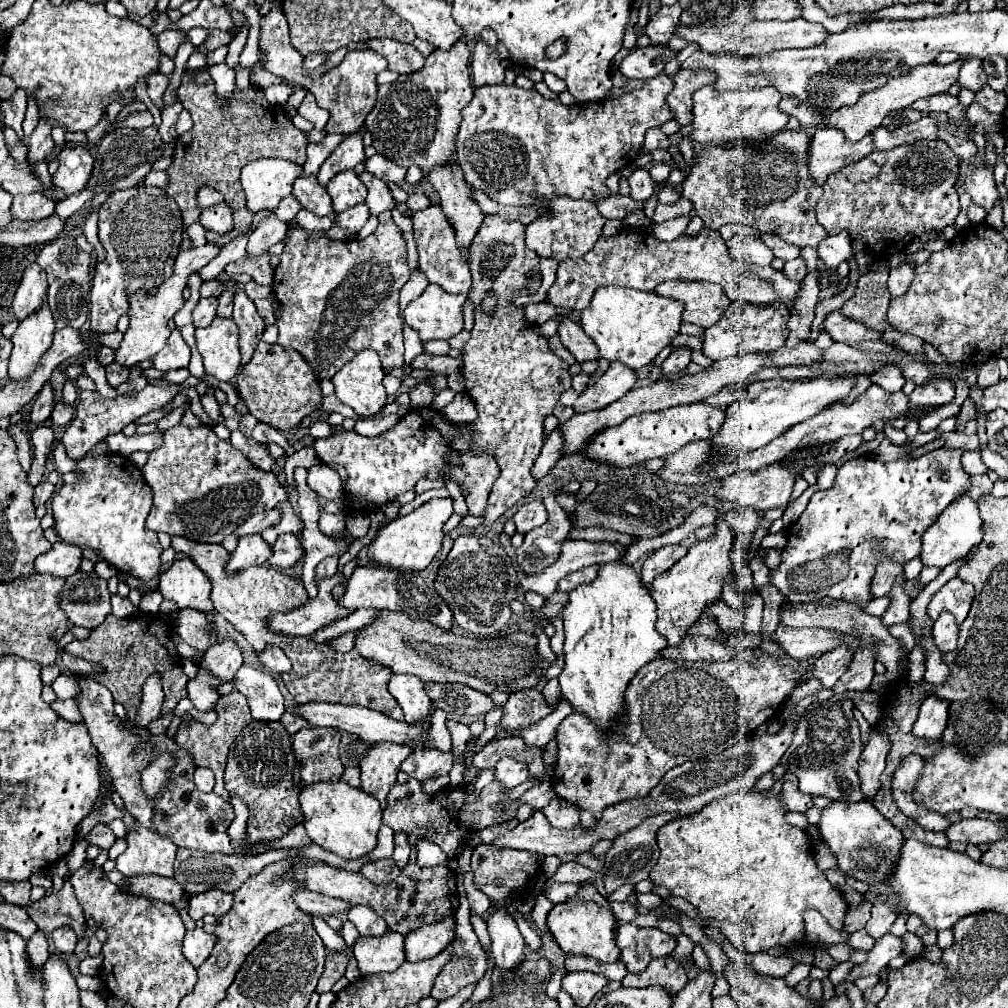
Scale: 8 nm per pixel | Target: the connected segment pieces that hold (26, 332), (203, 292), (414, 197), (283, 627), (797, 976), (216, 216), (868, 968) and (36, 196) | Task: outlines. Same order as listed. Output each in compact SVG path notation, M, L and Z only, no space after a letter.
M44 303L42 311L36 311L30 315L30 319L20 321L16 333L12 335L12 355L8 359L8 377L12 381L28 379L44 353L50 349L54 335L54 319L50 315L50 309Z
M212 279L212 281L204 281L200 287L200 297L218 297L224 291L222 281Z
M414 193L409 195L407 200L408 209L413 209L416 211L426 209L431 203L430 200L421 193Z
M340 575L324 579L322 585L318 585L318 595L314 599L308 599L304 605L294 607L290 611L276 611L268 619L268 627L274 633L298 637L298 635L310 635L318 631L322 625L350 615L350 611L340 607L330 593L332 587L338 585L340 581L342 581Z
M798 963L784 979L786 979L786 983L788 983L788 987L796 987L800 981L804 981L806 977L808 977L808 973L810 973L810 969L812 969L812 965L806 965L806 963Z
M226 203L213 205L201 213L200 223L205 230L224 235L232 229L232 211Z
M884 935L876 939L874 947L866 953L868 959L860 965L854 965L852 971L846 975L844 981L834 985L834 997L846 995L846 983L854 983L858 977L868 977L868 975L880 975L880 971L888 965L892 957L898 957L902 953L902 941L900 937L894 935Z
M26 193L26 195L16 195L14 203L10 207L14 219L22 221L40 221L50 215L54 215L56 203L42 193Z

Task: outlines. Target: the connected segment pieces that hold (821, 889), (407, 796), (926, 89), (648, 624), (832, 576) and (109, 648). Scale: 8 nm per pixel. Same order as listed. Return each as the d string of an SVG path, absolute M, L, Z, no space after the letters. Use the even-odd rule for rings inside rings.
M752 789L748 793L730 793L720 797L702 807L696 815L668 821L656 835L660 857L650 871L652 883L664 885L672 895L688 899L698 907L702 917L738 923L746 935L748 953L790 945L794 941L800 943L804 939L804 911L808 909L820 911L834 929L842 929L848 903L816 867L810 837L804 829L786 821L788 811L784 807L786 805L780 795L768 795L768 791Z
M410 779L406 785L394 785L388 795L388 807L384 809L382 821L390 825L396 833L402 831L408 837L408 845L412 851L418 851L418 841L428 839L436 843L448 859L456 857L458 851L468 843L468 839L486 827L510 821L516 817L516 811L520 805L530 805L534 809L542 809L550 799L554 797L554 789L550 785L534 785L528 789L520 799L510 799L504 787L496 781L488 787L484 787L480 793L476 793L474 785L458 785L458 787L444 787L436 793L426 793L420 781ZM498 805L504 805L504 809L498 809Z
M960 59L950 63L950 65L936 65L936 63L930 63L930 65L922 65L922 67L914 67L914 71L902 75L902 77L894 77L890 79L886 85L874 89L874 91L868 91L868 93L862 93L858 103L852 105L852 107L840 107L832 113L824 113L822 119L820 119L820 125L822 127L834 127L834 129L840 129L844 133L844 137L852 143L860 141L864 135L868 135L874 127L878 127L882 123L882 119L892 113L892 111L900 111L900 109L906 109L910 107L916 99L922 99L922 97L930 97L930 95L938 95L938 93L946 93L948 87L952 83L956 83L958 79L958 67L960 67Z
M622 561L600 565L598 577L588 585L578 585L570 593L570 601L564 607L566 665L558 677L562 699L566 699L576 713L586 715L606 737L614 737L616 727L620 727L620 721L626 721L622 711L626 711L624 693L628 683L634 679L634 675L642 665L656 659L668 647L666 639L662 639L662 635L658 635L658 631L654 629L654 623L656 623L656 603L650 599L648 591L636 577L634 569L626 567Z
M940 447L922 455L920 459L882 463L872 457L856 457L844 463L836 473L834 485L826 491L816 491L804 513L794 523L798 527L792 527L796 531L788 535L788 545L782 549L782 563L778 569L770 571L772 585L776 585L790 603L804 603L820 597L846 599L856 605L870 601L870 579L882 557L890 557L896 563L906 563L918 557L922 551L922 533L938 519L938 515L954 501L954 497L966 491L970 485L968 475L962 471L960 457L962 449L950 451ZM944 473L948 475L946 483L942 479Z
M108 615L102 625L98 625L92 635L84 641L74 639L64 647L66 653L82 657L86 661L98 661L106 667L106 675L100 679L104 687L110 689L114 701L128 707L138 707L138 699L142 697L142 683L150 671L162 673L162 687L166 695L166 703L162 707L162 713L174 711L178 701L186 697L186 675L180 665L178 651L172 643L172 625L162 619L160 615L138 615L138 617L124 617L118 619L114 615Z

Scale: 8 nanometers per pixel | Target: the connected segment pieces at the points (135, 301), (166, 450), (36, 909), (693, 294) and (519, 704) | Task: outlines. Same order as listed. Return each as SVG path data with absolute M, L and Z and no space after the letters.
M206 243L202 247L196 247L196 249L190 249L190 251L180 251L178 255L178 263L174 265L174 275L170 279L166 279L160 287L156 287L154 291L146 293L146 291L140 291L140 293L134 293L130 297L130 327L128 331L124 333L124 339L116 351L116 363L120 365L126 365L126 367L132 367L136 363L142 363L144 359L156 355L168 335L170 335L170 329L168 329L168 319L174 317L174 313L178 313L182 307L184 307L184 297L182 297L182 289L186 287L188 283L188 275L194 273L194 271L200 271L204 265L208 265L218 253L220 253L220 245L216 243Z
M176 425L172 429L166 429L164 445L150 453L148 463L142 467L142 473L154 495L146 527L156 533L180 535L202 543L222 543L226 535L234 533L234 527L238 527L238 523L244 523L250 515L268 511L278 501L286 499L286 489L272 473L258 471L254 465L250 465L250 461L244 459L240 451L232 447L230 441L218 439L208 425L198 425L194 429Z
M66 881L56 895L52 893L40 901L32 901L32 905L24 909L38 923L40 931L52 933L56 927L62 925L70 925L76 931L77 937L82 937L86 931L82 907L74 895L74 887L70 885L70 881Z
M664 281L654 289L658 295L678 299L684 303L682 321L694 323L702 329L712 327L728 307L722 287L706 281Z
M522 689L508 697L504 707L504 717L500 721L500 727L516 729L524 725L532 725L546 717L552 709L546 705L544 697L536 689Z

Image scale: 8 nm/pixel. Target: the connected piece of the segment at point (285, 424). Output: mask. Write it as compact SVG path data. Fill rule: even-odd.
M262 341L258 343L250 363L236 375L236 387L250 413L258 421L268 423L278 431L290 431L306 415L314 413L322 403L322 393L318 381L314 379L314 371L310 371L302 355L290 347L268 345Z

